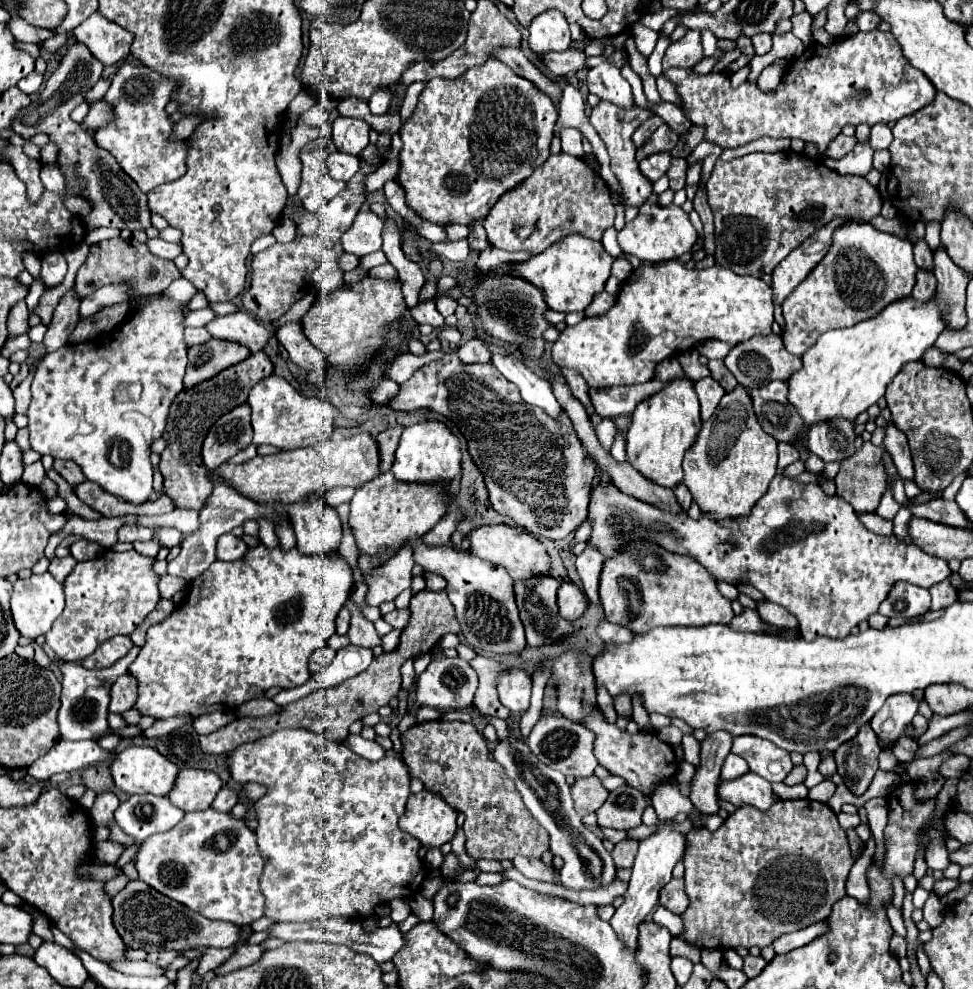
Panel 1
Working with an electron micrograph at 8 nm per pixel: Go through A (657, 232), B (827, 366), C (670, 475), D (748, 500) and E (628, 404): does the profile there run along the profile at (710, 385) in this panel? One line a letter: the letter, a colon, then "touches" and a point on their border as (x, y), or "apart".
A: apart
B: apart
C: touches (698, 401)
D: touches (715, 409)
E: apart

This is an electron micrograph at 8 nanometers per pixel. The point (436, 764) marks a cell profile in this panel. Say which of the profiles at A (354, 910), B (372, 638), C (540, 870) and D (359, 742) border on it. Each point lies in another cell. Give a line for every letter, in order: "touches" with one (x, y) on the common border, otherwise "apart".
A: touches (406, 766)
B: apart
C: touches (525, 856)
D: apart

